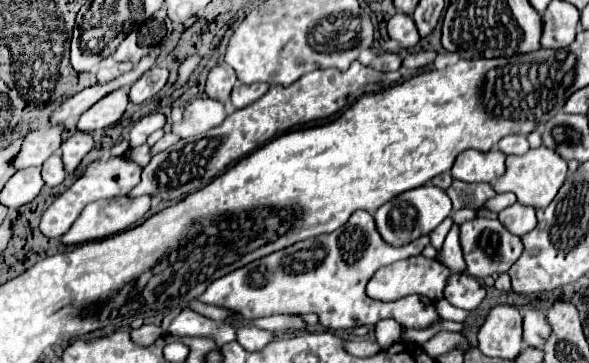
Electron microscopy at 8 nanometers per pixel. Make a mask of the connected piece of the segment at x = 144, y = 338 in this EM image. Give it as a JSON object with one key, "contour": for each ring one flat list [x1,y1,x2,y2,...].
{"contour":[[143,325,143,327,131,331,131,339,133,339,135,343,143,345,143,347,151,345,151,343,153,343,157,337,161,337,161,335,163,335,163,329,157,327,157,325]]}

